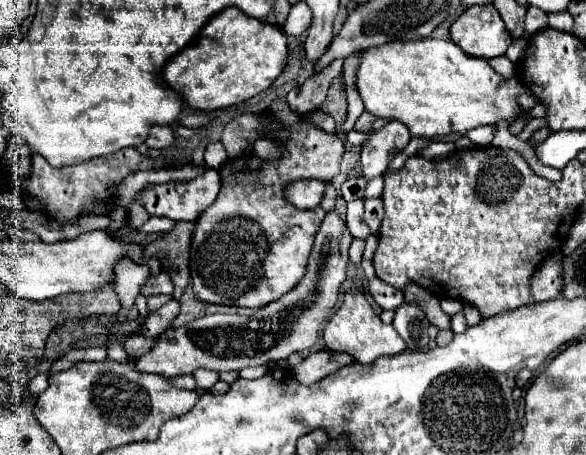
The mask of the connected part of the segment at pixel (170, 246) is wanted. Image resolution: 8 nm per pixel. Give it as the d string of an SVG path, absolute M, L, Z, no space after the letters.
M176 223L172 231L168 231L158 241L150 243L146 247L146 257L154 257L156 253L168 253L170 255L170 277L174 283L172 297L180 301L186 285L190 283L190 269L188 269L188 257L190 257L190 243L196 223Z

